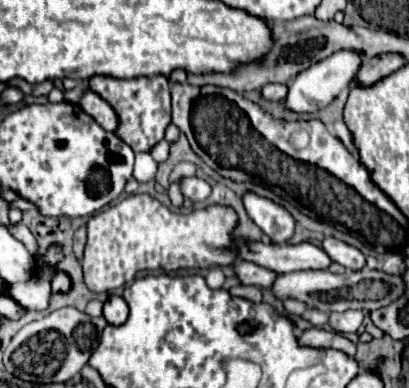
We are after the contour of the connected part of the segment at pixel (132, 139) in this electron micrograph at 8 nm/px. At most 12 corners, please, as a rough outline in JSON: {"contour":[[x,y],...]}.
{"contour":[[91,76],[115,134],[151,152],[171,122],[165,76]]}

